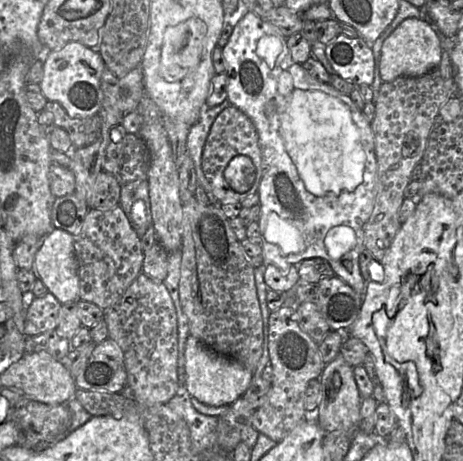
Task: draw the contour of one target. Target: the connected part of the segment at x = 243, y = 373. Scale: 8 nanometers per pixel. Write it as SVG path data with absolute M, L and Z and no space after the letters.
M193 335L187 338L184 356L185 387L191 397L206 405L215 407L231 405L243 397L251 384L252 371L240 362L212 351Z

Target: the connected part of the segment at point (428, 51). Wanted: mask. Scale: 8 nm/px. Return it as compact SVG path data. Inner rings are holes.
M417 18L405 19L385 40L380 60L383 82L392 82L400 76L418 77L436 69L442 57L441 40L432 23Z

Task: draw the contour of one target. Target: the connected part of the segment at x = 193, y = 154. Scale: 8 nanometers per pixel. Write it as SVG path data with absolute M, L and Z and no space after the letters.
M228 99L215 107L205 107L198 121L191 126L187 136L186 144L188 154L193 161L198 183L205 191L210 191L212 189L202 169L202 153L204 145L213 122L218 114L223 111L221 109L227 104L230 104Z

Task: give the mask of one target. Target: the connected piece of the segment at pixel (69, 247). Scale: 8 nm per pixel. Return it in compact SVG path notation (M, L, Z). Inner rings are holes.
M53 228L45 236L35 255L34 272L62 305L80 301L74 236L69 232Z

